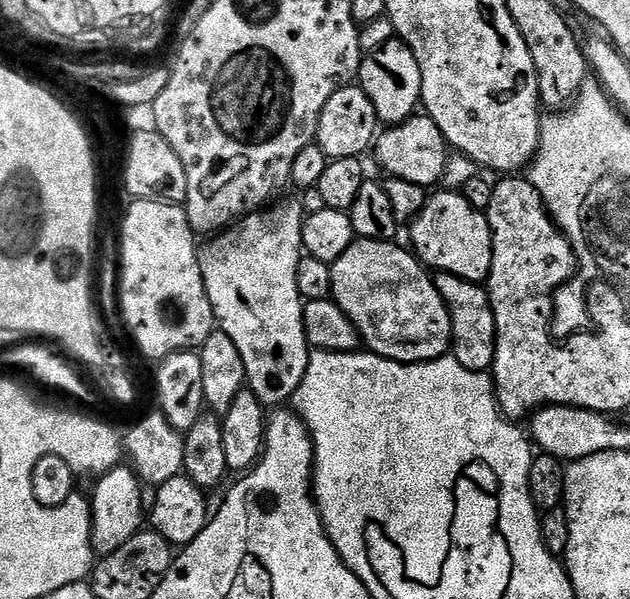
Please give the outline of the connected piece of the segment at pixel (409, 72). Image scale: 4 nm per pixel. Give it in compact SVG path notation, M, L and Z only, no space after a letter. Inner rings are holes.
M399 40L382 44L382 48L363 55L358 85L366 92L366 96L370 96L377 119L388 126L400 125L417 113L421 105L422 72L418 68L418 60L414 60L414 52L410 52L406 43Z

